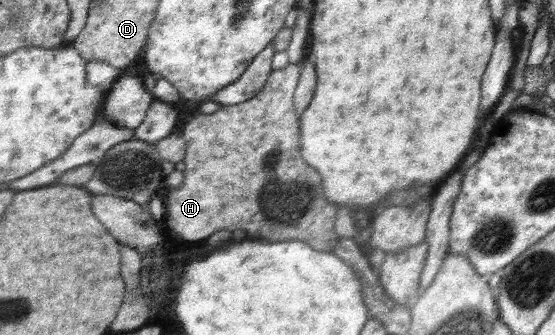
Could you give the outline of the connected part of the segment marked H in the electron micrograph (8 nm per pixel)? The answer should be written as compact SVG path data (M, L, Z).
M301 63L273 70L265 85L251 99L237 105L221 106L209 115L199 113L185 125L183 138L187 143L187 155L182 171L185 181L180 188L170 190L167 200L163 201L165 223L179 239L203 241L221 229L243 229L251 239L299 240L324 252L331 252L339 243L341 236L337 235L334 225L341 207L325 201L321 177L299 157L299 117L294 93L301 70Z

